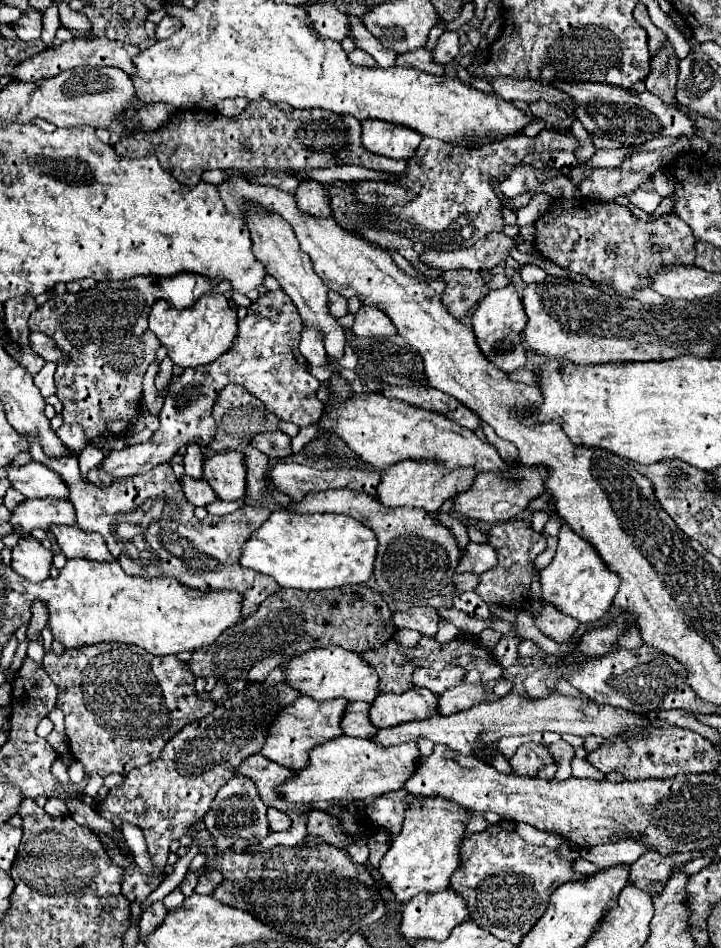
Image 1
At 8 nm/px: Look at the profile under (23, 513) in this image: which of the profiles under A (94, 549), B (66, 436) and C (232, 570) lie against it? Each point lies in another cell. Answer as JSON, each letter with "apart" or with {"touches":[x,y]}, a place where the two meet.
{"A":{"touches":[61,524]},"B":"apart","C":{"touches":[74,510]}}

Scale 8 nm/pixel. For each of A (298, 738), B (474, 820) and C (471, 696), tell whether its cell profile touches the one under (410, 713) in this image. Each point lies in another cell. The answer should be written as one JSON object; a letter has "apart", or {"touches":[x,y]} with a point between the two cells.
{"A":"apart","B":"apart","C":{"touches":[435,704]}}

